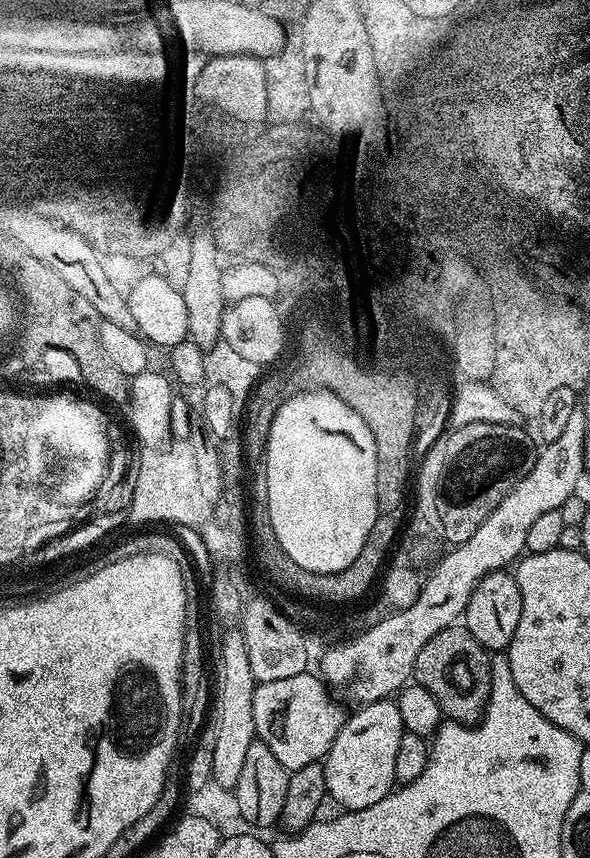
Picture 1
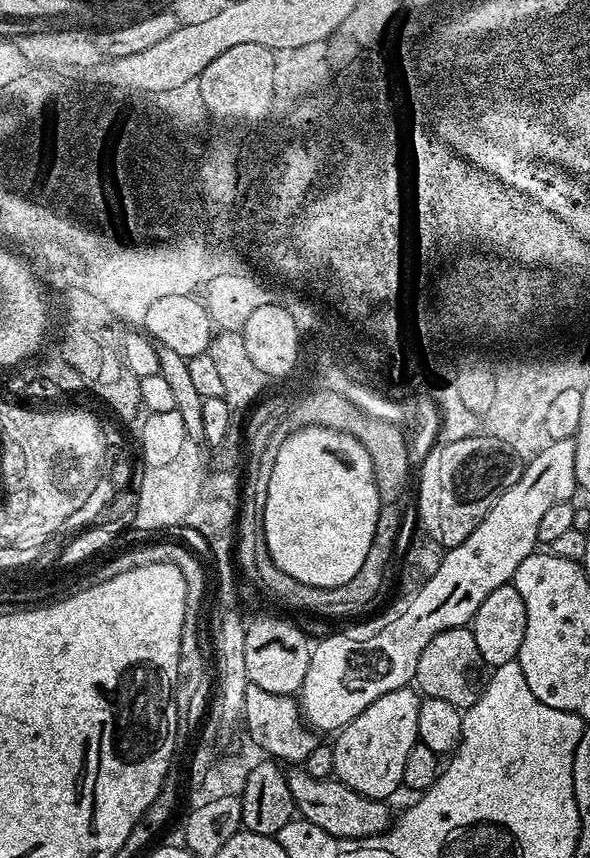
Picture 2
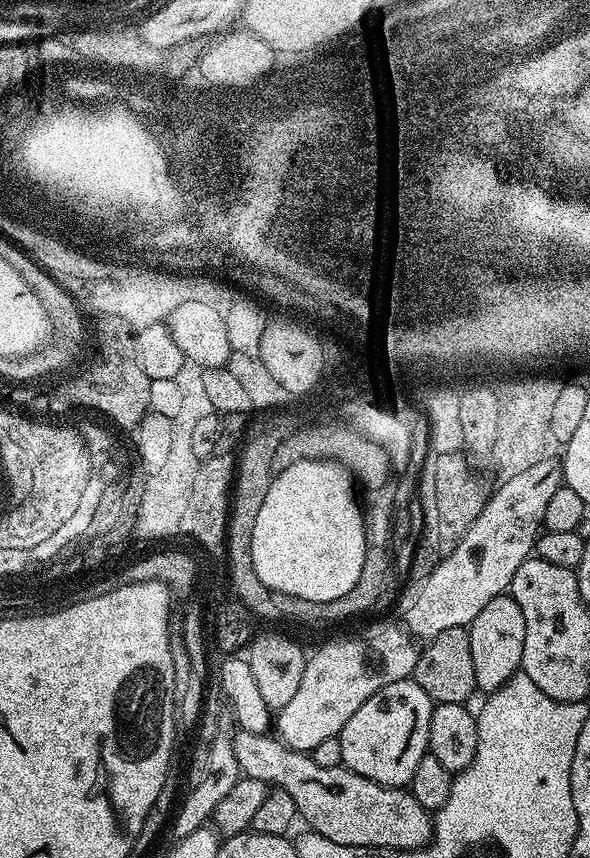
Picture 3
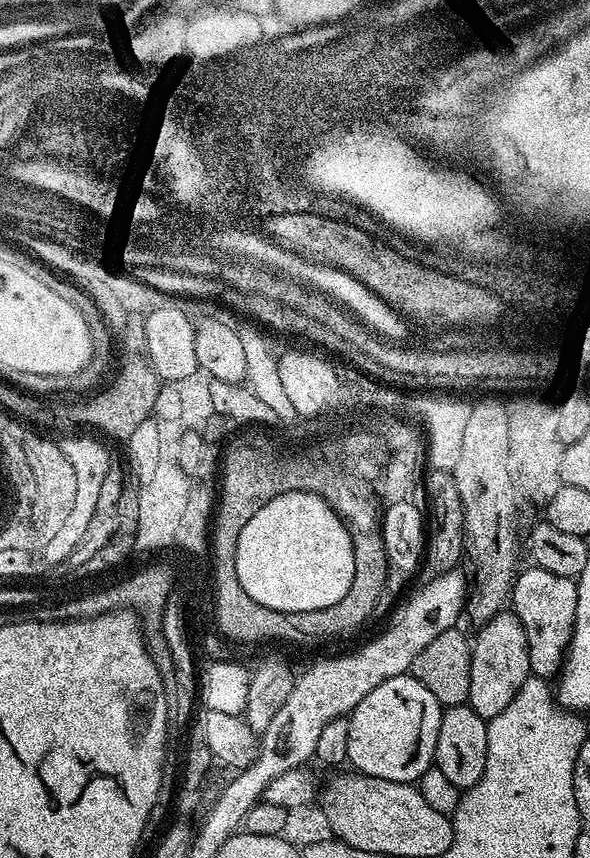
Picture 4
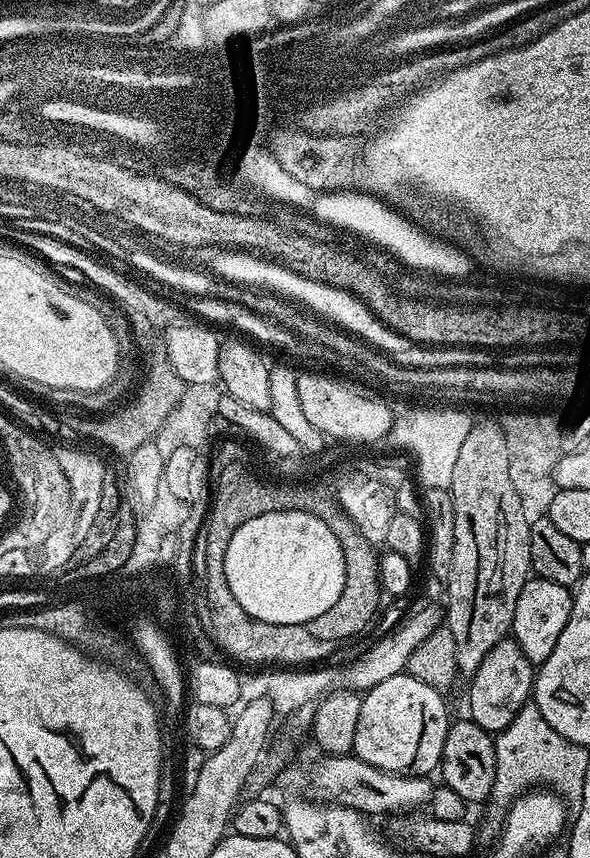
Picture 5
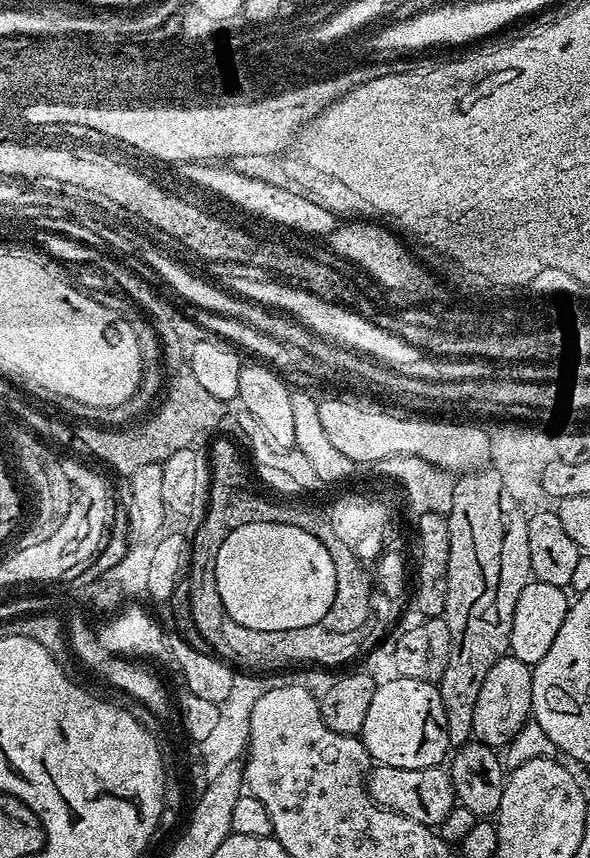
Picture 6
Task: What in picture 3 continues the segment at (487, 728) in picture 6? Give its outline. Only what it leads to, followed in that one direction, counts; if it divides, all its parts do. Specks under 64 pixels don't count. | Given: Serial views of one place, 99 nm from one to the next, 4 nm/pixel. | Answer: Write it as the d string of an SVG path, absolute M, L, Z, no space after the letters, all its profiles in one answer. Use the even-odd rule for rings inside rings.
M511 594L490 598L474 617L466 631L470 638L470 654L474 657L476 687L487 694L501 688L515 672L521 671L522 646L526 642L526 618L522 618L522 606L514 602Z

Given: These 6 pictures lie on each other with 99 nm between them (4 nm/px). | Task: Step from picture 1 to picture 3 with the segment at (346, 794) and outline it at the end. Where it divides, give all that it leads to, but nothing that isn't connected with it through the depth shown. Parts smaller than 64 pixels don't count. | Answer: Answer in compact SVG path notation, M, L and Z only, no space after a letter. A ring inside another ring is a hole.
M411 678L390 682L390 686L382 686L382 690L366 698L366 702L362 702L358 710L354 710L350 722L342 726L339 737L343 767L349 768L354 774L362 774L362 778L370 778L370 782L378 782L387 788L404 788L411 785L415 767L424 756L429 755L430 714L433 707L434 701L428 697L426 690L422 690L422 686L418 686Z

